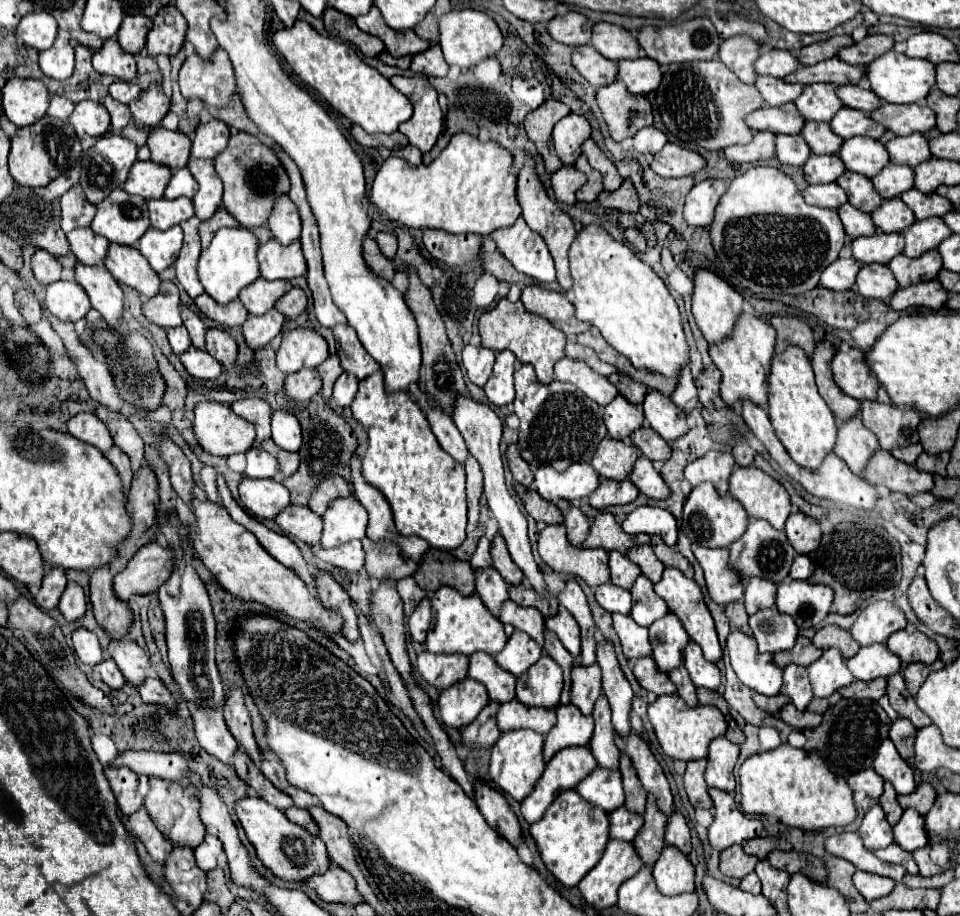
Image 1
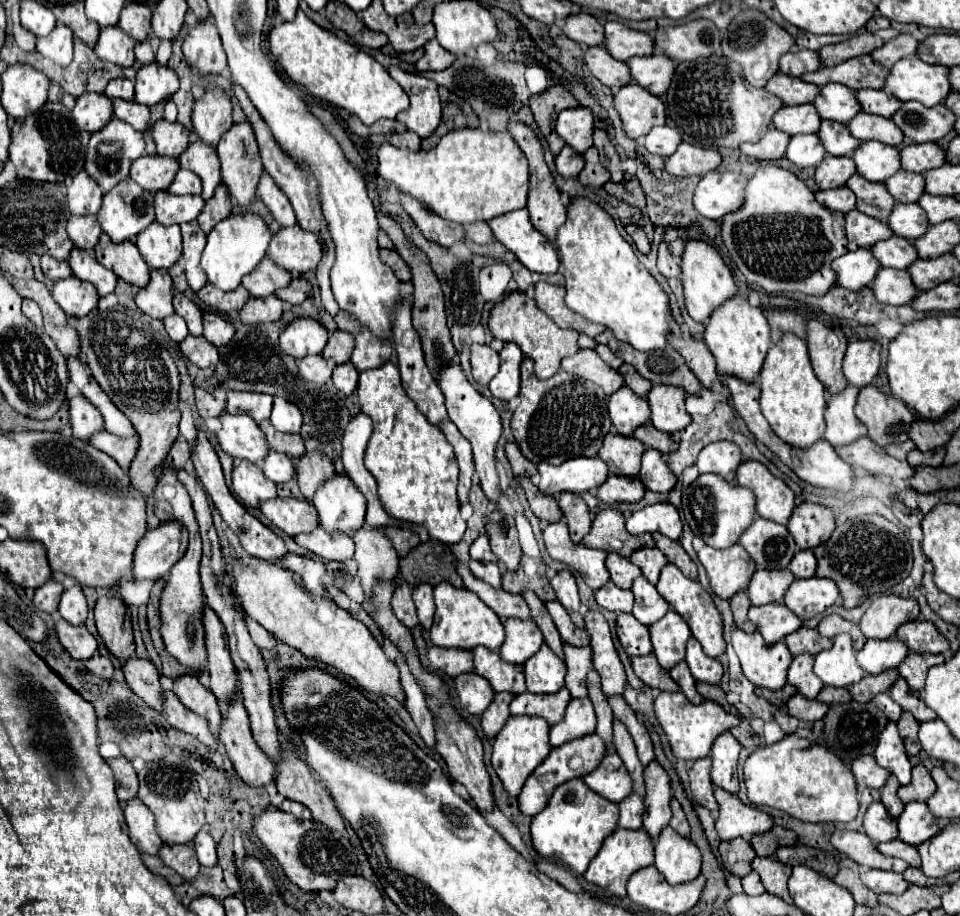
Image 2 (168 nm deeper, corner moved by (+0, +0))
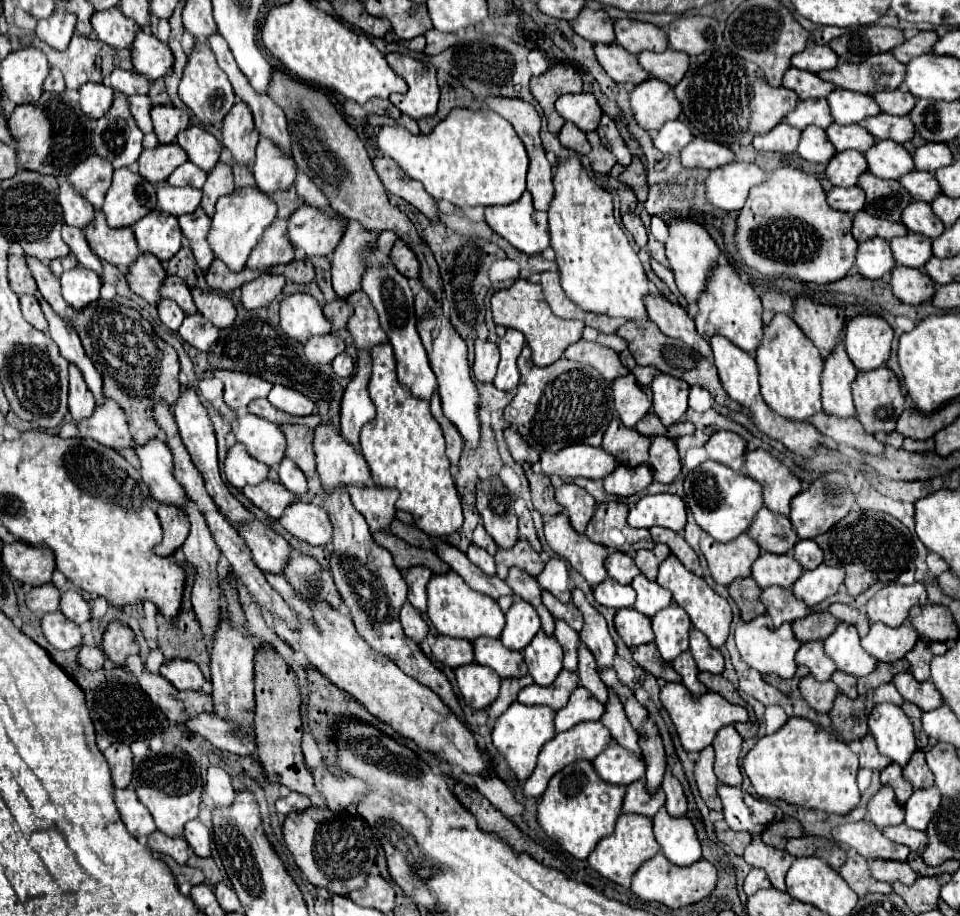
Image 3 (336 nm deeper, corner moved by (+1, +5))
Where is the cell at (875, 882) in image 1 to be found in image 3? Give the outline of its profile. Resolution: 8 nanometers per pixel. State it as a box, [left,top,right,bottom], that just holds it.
[871,859,917,885]

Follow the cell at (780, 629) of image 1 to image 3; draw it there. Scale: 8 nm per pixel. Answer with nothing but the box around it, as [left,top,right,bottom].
[761,585,809,625]

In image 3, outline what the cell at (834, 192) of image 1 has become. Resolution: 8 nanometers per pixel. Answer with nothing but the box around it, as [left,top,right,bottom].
[827,187,865,215]

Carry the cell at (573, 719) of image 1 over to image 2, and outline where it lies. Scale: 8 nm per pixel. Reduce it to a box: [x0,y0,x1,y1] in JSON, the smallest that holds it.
[550,698,596,748]

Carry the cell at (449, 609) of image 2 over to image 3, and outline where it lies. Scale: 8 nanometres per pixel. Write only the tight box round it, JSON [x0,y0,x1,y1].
[427,571,505,641]

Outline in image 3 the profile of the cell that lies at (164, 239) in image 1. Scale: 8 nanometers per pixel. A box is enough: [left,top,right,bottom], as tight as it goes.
[133,211,181,261]

